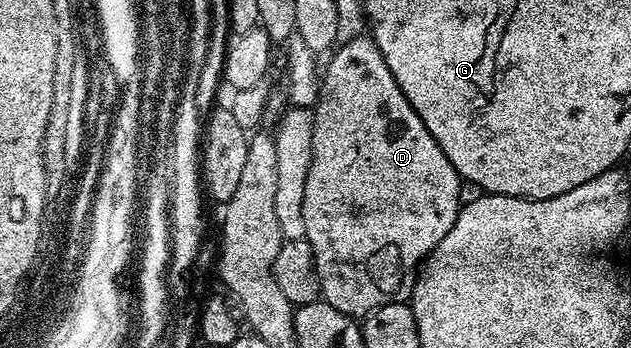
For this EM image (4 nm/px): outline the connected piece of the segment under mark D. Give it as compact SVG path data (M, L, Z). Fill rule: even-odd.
M362 34L353 40L344 41L332 53L329 65L324 65L323 75L320 77L321 91L317 94L317 102L312 109L313 114L313 157L311 166L307 170L307 186L303 190L303 226L305 235L303 239L313 247L313 261L317 271L317 287L320 299L325 300L335 310L354 318L364 318L375 308L382 308L385 304L405 302L413 295L413 283L417 280L417 273L425 259L443 242L443 234L455 226L455 218L461 212L461 176L447 162L447 154L431 138L431 130L423 126L423 118L415 114L411 102L399 90L387 62L383 62L383 54L379 54L379 48L368 35Z

